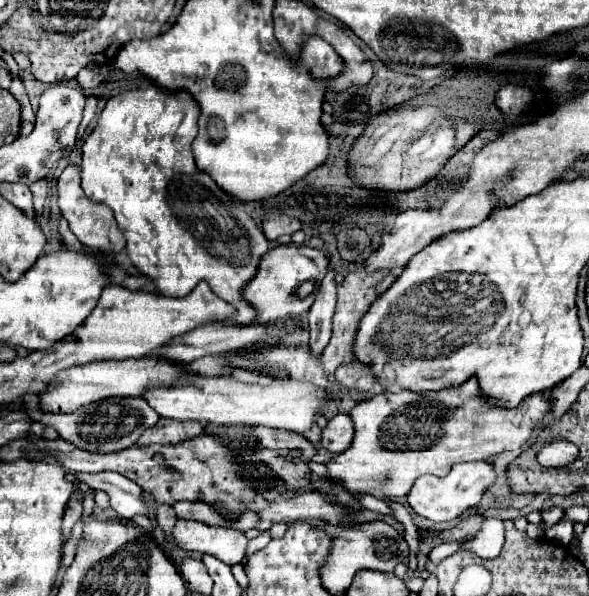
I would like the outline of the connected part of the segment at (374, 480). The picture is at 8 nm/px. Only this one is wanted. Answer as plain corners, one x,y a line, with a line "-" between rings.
468,379
462,387
448,387
442,391
398,391
398,393
380,393
370,397
368,401
360,401
348,415
354,423
354,441
352,445
330,459
326,463
326,479
334,483
342,483
342,487
352,495
374,495
378,499
396,499
408,495
412,483
420,475
436,475
444,477
452,469
452,465
460,461
486,461
498,457
506,449
524,447
530,439
532,429
540,423
550,411
550,401
536,393
524,399
516,409
498,409
488,407
480,395
480,387
476,379

